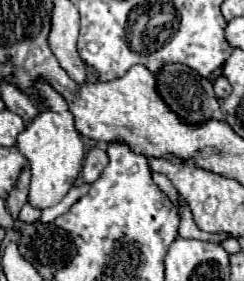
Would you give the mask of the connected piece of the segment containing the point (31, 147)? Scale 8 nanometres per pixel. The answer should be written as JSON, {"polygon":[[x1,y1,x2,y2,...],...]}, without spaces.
{"polygon":[[36,80,34,88,40,96,40,110,38,116,18,134,18,150,28,158,32,168,32,182,28,202,36,208,48,208,60,202,66,192,74,186,84,160,84,146,80,134,74,128,74,116,68,110,66,100,46,82]]}

